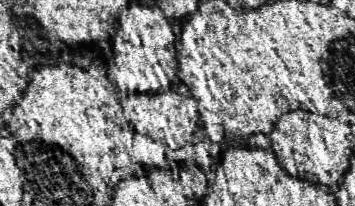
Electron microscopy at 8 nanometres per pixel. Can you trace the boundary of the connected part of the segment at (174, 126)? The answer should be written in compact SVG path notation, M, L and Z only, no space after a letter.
M162 90L156 94L128 94L128 98L124 102L124 118L134 126L136 132L146 134L158 142L164 142L168 148L178 148L190 140L190 136L194 134L194 130L198 126L200 116L198 116L198 104L192 96L180 96L172 90Z

